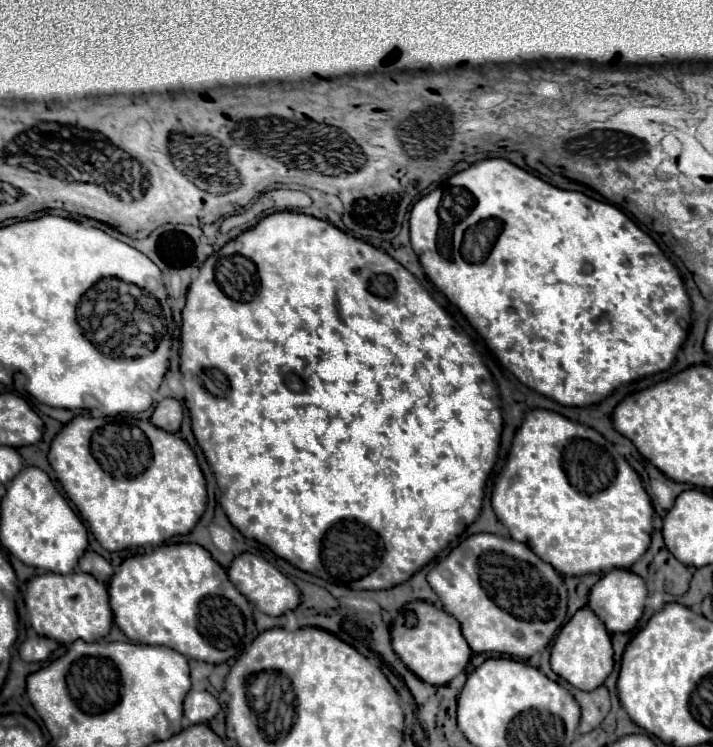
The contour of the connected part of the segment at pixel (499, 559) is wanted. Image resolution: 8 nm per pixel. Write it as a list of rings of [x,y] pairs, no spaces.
[[[470,535],[458,547],[454,547],[446,559],[438,561],[430,569],[428,583],[440,597],[444,611],[452,613],[462,623],[462,633],[474,655],[494,651],[528,661],[534,653],[544,651],[556,631],[566,623],[568,593],[562,575],[556,573],[552,565],[540,561],[540,557],[536,557],[528,545],[500,535]]]

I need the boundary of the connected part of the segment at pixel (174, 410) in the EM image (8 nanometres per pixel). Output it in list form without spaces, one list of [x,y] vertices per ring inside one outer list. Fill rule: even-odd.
[[[164,399],[156,405],[150,421],[168,433],[178,433],[182,425],[182,405],[176,399]]]

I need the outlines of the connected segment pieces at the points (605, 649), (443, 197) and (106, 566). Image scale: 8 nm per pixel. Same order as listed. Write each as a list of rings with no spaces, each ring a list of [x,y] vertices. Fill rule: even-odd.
[[[588,609],[576,611],[576,615],[568,621],[568,625],[562,627],[562,631],[556,635],[552,645],[552,657],[550,657],[552,671],[568,681],[572,687],[582,691],[592,691],[600,687],[606,677],[614,669],[614,649],[610,643],[610,635],[604,629],[602,621]]]
[[[506,159],[478,161],[470,165],[468,169],[460,171],[458,175],[450,177],[430,195],[422,197],[412,207],[410,235],[412,235],[414,251],[418,251],[418,247],[422,247],[424,251],[420,257],[426,259],[426,273],[432,273],[432,281],[436,283],[436,287],[442,289],[442,293],[448,299],[452,299],[452,303],[464,313],[470,325],[486,339],[494,355],[500,361],[504,361],[504,367],[516,373],[516,377],[522,379],[526,387],[536,389],[540,395],[550,397],[558,401],[560,405],[588,407],[588,405],[600,403],[624,383],[666,371],[672,365],[678,349],[682,347],[686,339],[686,327],[682,325],[682,317],[690,317],[690,299],[684,291],[678,271],[666,259],[666,255],[656,245],[656,241],[650,235],[646,235],[632,219],[628,219],[614,205],[590,199],[578,191],[564,191],[564,189],[552,187],[550,183],[530,175],[528,171],[512,165]]]
[[[86,551],[86,553],[84,553],[84,557],[80,559],[80,569],[82,569],[84,573],[94,575],[94,577],[96,577],[98,581],[102,581],[102,583],[110,583],[112,575],[114,575],[114,567],[112,567],[104,557],[100,557],[100,555],[94,553],[94,551]]]

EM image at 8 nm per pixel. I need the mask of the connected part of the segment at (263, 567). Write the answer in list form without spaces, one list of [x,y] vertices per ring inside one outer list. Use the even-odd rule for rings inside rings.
[[[242,553],[238,555],[230,569],[228,569],[228,577],[230,581],[236,585],[236,589],[256,607],[260,609],[262,613],[266,615],[282,615],[284,611],[288,609],[296,609],[300,605],[300,591],[298,587],[288,579],[284,577],[272,563],[268,563],[266,559],[258,557],[258,555],[252,555],[252,553]]]

